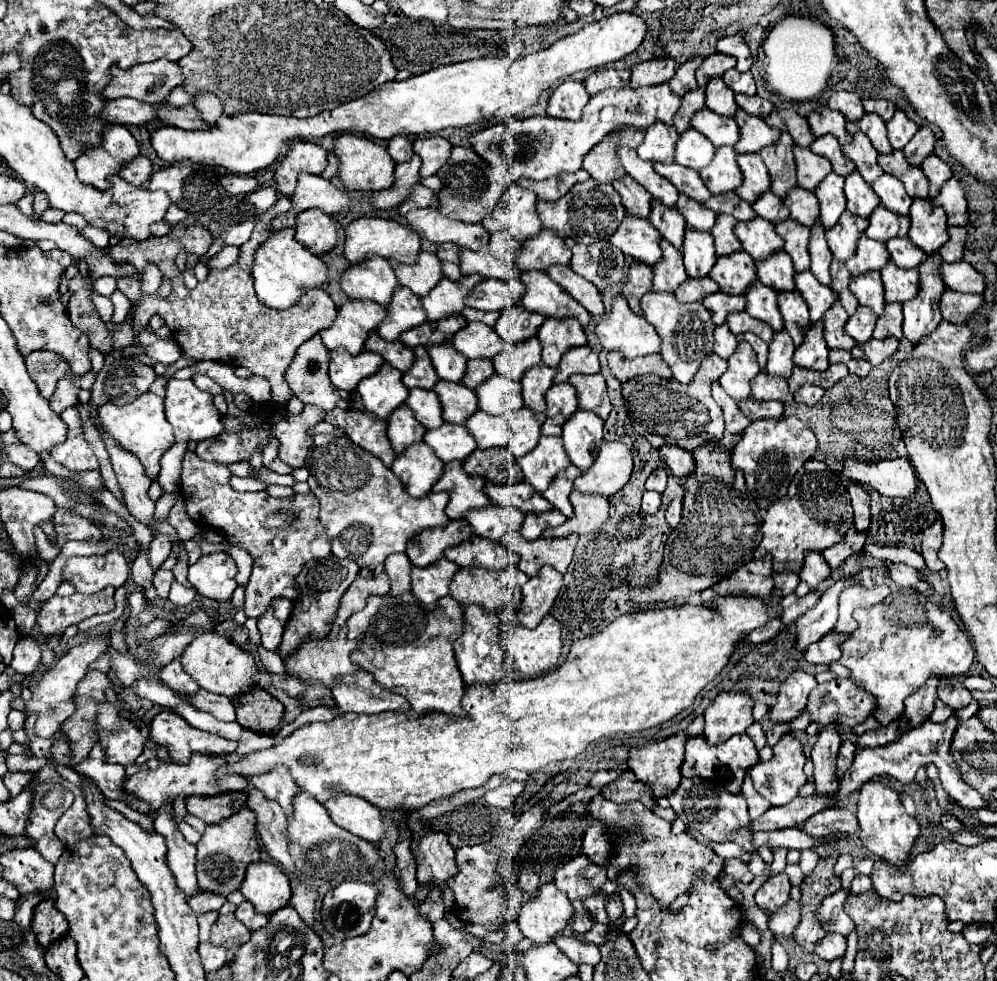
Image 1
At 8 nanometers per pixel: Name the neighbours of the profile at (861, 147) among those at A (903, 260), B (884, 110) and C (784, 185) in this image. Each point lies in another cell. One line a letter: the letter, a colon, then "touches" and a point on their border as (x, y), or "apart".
A: apart
B: apart
C: apart

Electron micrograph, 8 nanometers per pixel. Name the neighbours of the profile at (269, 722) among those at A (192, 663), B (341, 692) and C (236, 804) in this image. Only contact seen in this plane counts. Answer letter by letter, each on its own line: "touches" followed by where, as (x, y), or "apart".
A: touches (246, 692)
B: apart
C: apart

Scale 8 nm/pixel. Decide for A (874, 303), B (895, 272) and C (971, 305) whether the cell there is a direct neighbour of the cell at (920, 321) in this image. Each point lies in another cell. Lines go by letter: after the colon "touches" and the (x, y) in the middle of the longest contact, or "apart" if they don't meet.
A: apart
B: touches (918, 288)
C: touches (938, 305)

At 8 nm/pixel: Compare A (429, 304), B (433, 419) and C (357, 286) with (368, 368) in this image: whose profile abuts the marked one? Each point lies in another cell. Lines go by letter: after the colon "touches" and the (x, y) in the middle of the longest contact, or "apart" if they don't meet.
A: apart
B: apart
C: apart

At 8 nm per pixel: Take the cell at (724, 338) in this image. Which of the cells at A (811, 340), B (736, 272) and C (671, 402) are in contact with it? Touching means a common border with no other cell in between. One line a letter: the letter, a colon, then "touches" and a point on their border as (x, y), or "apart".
A: apart
B: apart
C: touches (720, 356)

